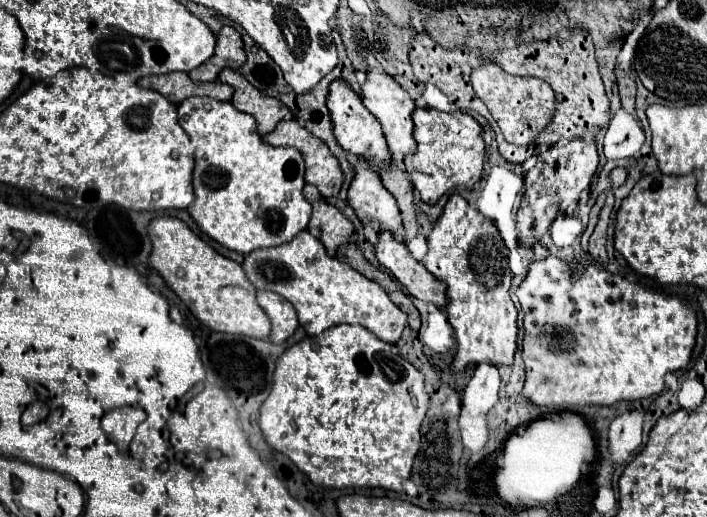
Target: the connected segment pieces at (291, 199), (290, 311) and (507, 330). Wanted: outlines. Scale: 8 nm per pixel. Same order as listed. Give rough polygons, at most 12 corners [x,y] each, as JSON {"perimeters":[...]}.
{"perimeters":[[[190,97],[198,227],[248,255],[308,227],[304,159]],[[258,291],[272,321],[272,343],[298,327],[294,307],[274,291]],[[454,193],[422,263],[448,285],[452,369],[510,365],[518,311],[496,225]]]}

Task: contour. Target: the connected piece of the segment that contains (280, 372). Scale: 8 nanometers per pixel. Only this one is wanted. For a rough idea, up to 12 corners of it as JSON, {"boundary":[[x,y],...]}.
{"boundary":[[362,325],[284,351],[258,425],[316,485],[400,493],[424,375]]}

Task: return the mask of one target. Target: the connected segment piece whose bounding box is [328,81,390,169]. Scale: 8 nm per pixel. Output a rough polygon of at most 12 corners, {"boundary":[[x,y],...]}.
{"boundary":[[344,81],[330,85],[338,145],[390,165],[380,123]]}

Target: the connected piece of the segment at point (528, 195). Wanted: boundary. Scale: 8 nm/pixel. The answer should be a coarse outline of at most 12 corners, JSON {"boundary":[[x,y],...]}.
{"boundary":[[596,141],[552,145],[524,175],[518,241],[570,213],[598,167]]}

